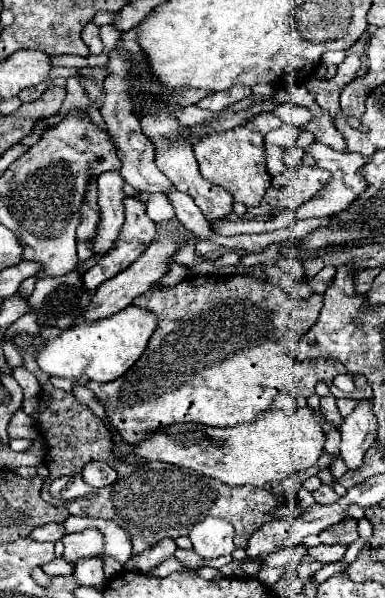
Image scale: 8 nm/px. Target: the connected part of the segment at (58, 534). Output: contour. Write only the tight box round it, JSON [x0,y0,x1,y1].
[29,523,65,543]

